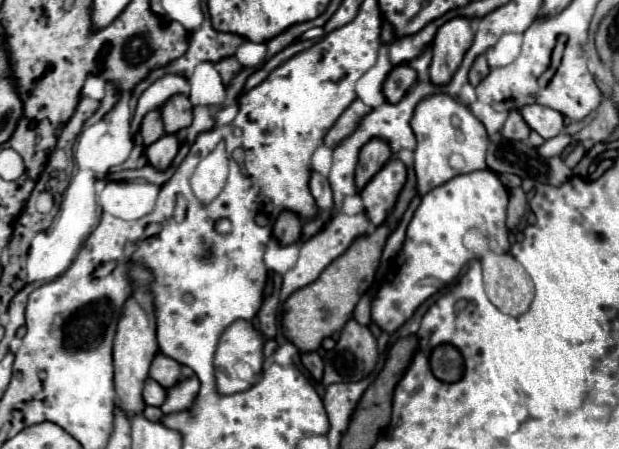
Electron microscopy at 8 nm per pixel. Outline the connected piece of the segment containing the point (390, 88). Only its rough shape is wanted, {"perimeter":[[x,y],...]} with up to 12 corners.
{"perimeter":[[406,63],[388,73],[382,93],[398,103],[416,81],[416,71]]}

